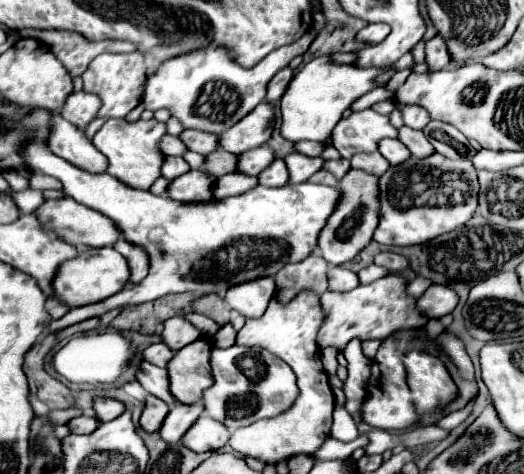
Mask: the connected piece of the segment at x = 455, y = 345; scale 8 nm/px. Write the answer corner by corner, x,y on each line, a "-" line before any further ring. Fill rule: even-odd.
443,332
443,334
437,338
437,344
441,344
441,346
445,348
445,352
449,354
451,360
445,360
445,358
441,358
441,360
447,364
449,372
451,372
451,376
453,376
453,380
457,382
457,388
459,388
457,400
449,406
449,412
453,412
453,410
463,408
463,406
477,394
475,370
473,370
471,358
467,356
467,352
465,352
465,348
463,348
463,342
461,342
459,338
455,338
455,336

